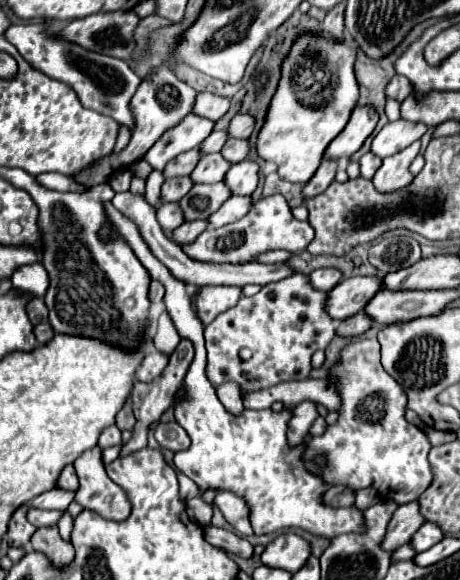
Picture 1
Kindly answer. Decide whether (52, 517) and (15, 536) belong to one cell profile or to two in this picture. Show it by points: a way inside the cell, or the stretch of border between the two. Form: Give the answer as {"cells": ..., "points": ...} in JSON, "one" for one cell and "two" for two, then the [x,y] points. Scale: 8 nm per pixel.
{"cells":"two","points":[[31,506],[30,510],[28,511],[27,518],[29,519],[29,522],[31,522],[31,524],[38,529]]}

